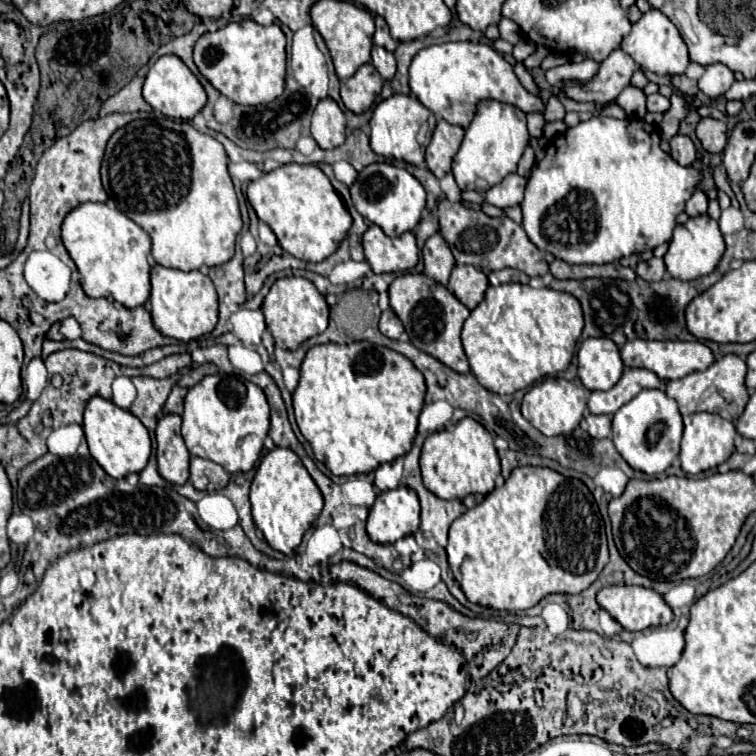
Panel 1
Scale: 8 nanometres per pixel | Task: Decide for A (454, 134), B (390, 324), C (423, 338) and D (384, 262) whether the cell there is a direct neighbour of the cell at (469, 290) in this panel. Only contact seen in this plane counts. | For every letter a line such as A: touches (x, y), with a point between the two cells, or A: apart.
A: apart
B: apart
C: touches (457, 298)
D: apart

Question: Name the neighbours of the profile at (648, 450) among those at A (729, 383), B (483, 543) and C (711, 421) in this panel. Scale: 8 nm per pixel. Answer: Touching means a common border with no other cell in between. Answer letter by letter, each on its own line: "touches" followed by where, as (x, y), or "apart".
A: touches (675, 402)
B: apart
C: touches (681, 437)

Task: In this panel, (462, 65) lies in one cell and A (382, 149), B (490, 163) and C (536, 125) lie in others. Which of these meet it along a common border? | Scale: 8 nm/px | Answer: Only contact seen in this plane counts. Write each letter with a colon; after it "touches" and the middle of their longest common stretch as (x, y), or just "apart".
A: touches (421, 103)
B: touches (494, 100)
C: touches (534, 111)

